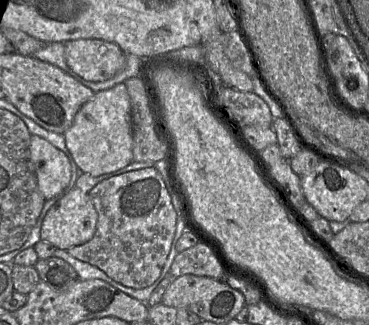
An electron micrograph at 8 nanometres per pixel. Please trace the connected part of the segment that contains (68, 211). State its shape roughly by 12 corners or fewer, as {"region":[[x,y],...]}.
{"region":[[73,187],[46,213],[40,239],[68,250],[95,234],[88,193]]}

